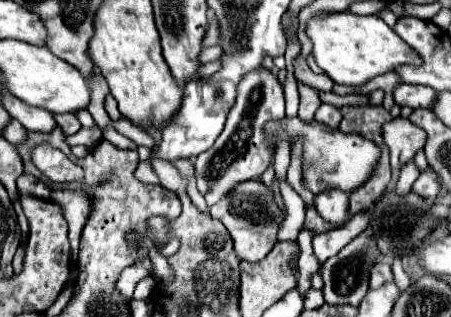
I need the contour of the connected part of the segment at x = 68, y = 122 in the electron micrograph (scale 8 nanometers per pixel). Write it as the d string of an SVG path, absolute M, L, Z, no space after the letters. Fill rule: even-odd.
M58 113L54 115L55 121L58 121L60 129L66 133L66 135L74 135L76 131L79 131L82 126L78 119L74 118L73 113Z

